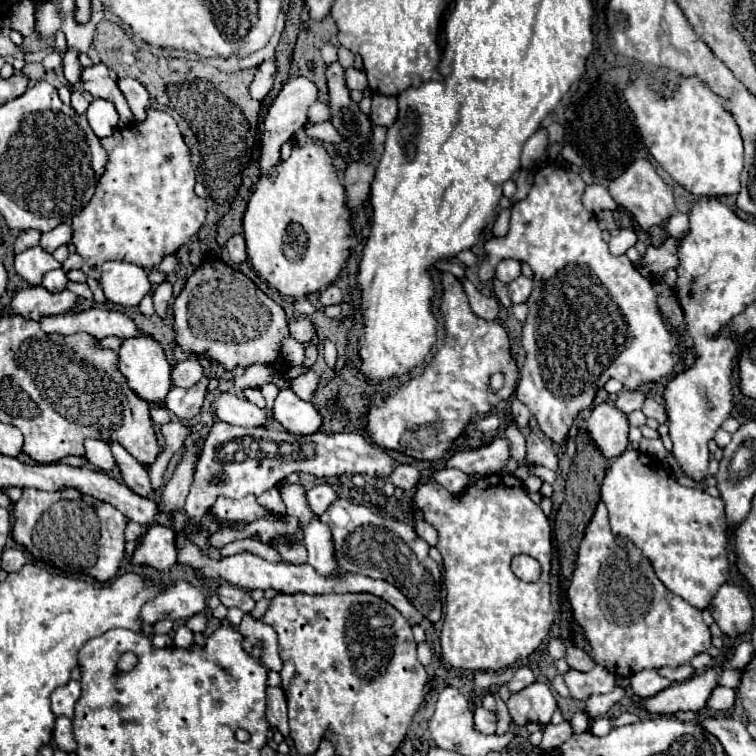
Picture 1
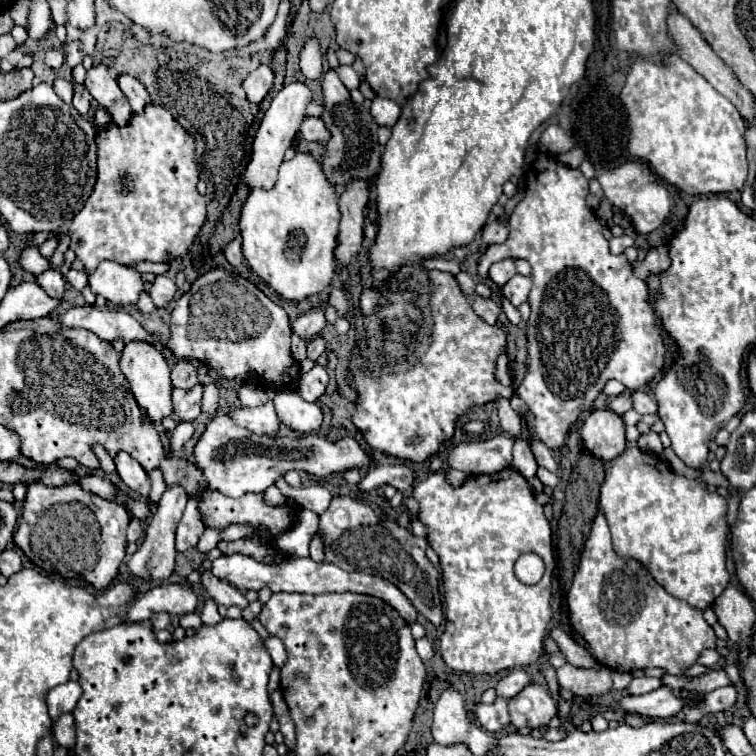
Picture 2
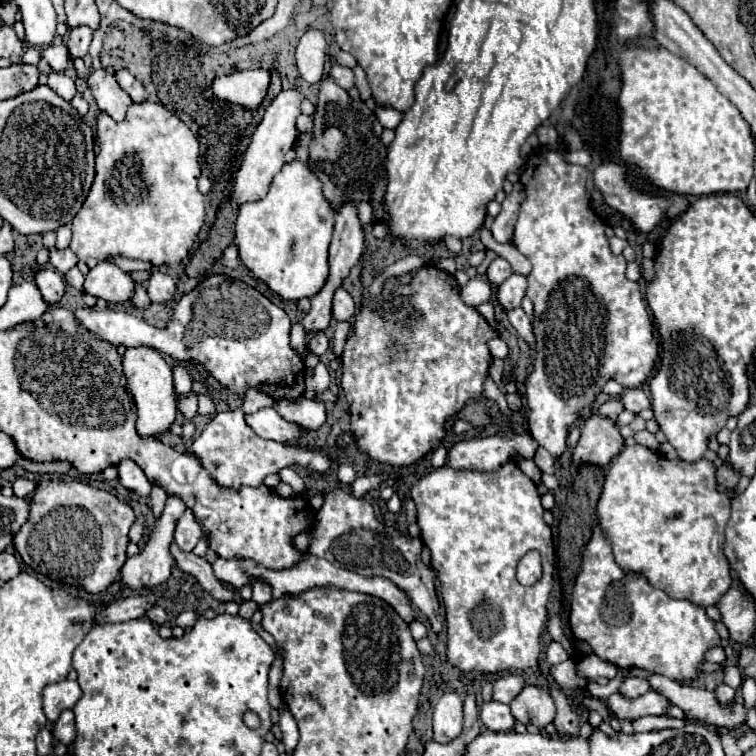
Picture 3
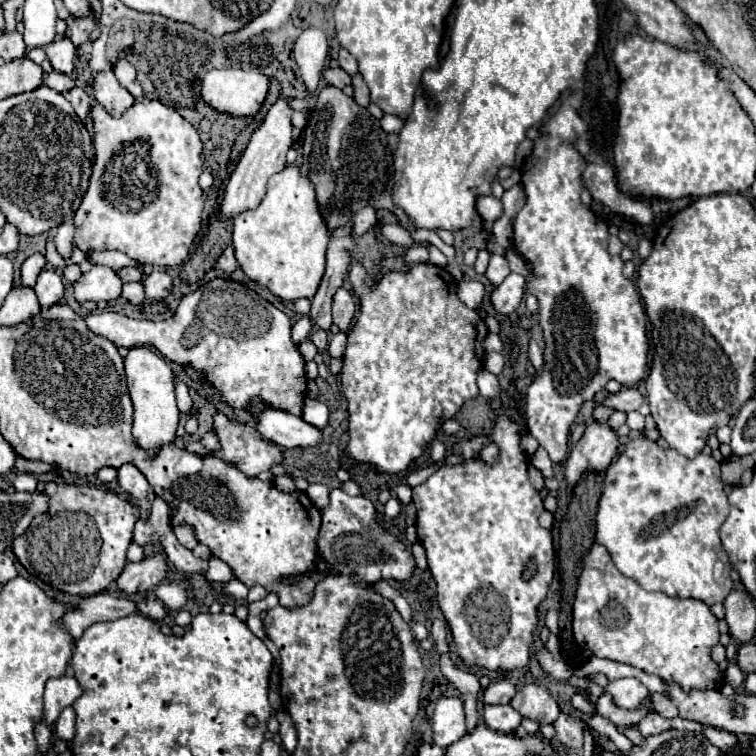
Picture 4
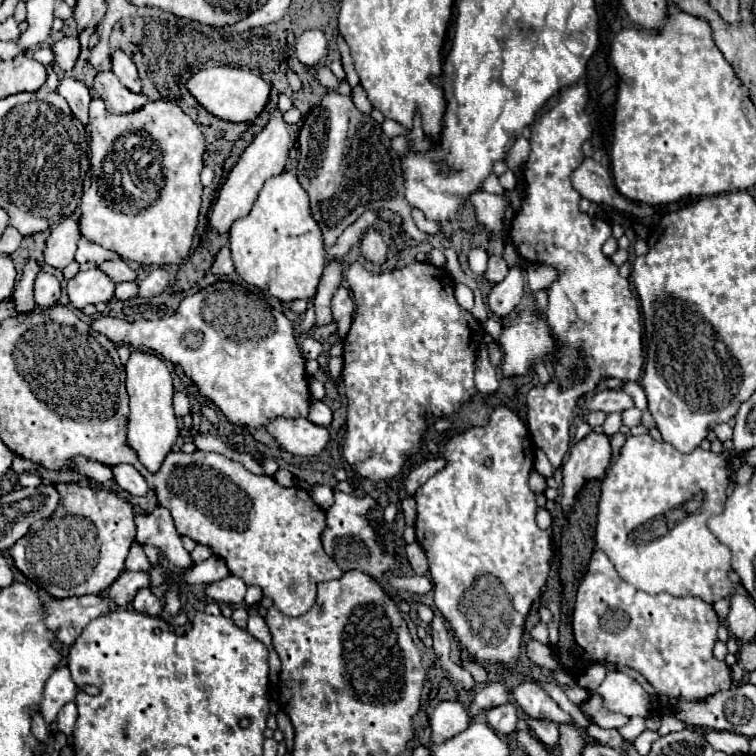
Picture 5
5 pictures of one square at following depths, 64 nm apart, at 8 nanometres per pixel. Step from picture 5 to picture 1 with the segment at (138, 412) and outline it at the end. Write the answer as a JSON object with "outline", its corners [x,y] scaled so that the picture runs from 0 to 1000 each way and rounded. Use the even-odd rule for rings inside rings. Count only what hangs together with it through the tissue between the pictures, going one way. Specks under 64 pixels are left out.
{"outline":[[[185,442],[177,447],[164,447],[159,460],[156,460],[156,487],[159,492],[167,497],[169,511],[193,532],[206,532],[214,534],[214,529],[220,526],[228,505],[225,505],[225,481],[220,476],[217,460],[214,455],[196,444],[196,442]]]}

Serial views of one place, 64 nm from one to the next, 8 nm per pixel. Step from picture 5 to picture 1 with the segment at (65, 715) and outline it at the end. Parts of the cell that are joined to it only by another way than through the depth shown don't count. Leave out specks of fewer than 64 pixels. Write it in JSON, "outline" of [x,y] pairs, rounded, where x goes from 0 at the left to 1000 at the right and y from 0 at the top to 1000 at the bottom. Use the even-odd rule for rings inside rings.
{"outline":[[[77,947],[74,950],[74,960],[71,960],[71,981],[79,992],[85,995],[98,995],[101,992],[101,981],[98,981],[98,968],[95,968],[95,952],[87,947]]]}

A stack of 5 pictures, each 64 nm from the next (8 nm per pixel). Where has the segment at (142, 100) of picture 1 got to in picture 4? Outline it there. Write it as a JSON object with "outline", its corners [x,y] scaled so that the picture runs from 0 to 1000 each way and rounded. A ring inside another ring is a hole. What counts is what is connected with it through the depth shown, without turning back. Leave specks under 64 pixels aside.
{"outline":[[[156,79],[156,85],[151,87],[151,98],[156,103],[156,108],[180,130],[180,132],[188,132],[190,130],[190,122],[188,122],[188,114],[185,108],[180,108],[180,93],[172,82],[167,79]]]}

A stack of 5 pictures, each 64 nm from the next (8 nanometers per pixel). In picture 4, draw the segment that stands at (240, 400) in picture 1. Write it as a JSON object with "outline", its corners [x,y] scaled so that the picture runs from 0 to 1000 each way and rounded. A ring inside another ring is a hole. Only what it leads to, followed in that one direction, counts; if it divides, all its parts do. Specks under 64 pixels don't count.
{"outline":[[[352,540],[339,553],[341,571],[362,582],[373,593],[397,593],[397,590],[418,590],[426,582],[426,571],[410,561],[405,561],[397,550]]]}

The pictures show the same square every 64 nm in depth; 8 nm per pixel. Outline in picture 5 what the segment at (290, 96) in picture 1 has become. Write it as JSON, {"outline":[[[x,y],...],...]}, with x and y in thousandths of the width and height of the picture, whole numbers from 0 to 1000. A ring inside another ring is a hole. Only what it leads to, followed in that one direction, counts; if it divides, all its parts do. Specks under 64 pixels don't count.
{"outline":[[[365,143],[365,146],[357,148],[354,164],[336,180],[336,185],[320,201],[317,212],[312,214],[312,220],[304,228],[304,233],[299,235],[299,241],[296,241],[296,246],[294,246],[294,251],[291,251],[283,272],[280,272],[280,283],[278,283],[278,299],[286,307],[302,307],[310,291],[325,286],[333,278],[333,272],[339,267],[339,259],[347,251],[349,241],[354,235],[376,228],[381,198],[384,198],[386,188],[384,188],[381,167],[378,167],[378,161],[376,161],[373,153],[376,153],[376,148],[370,143]]]}

